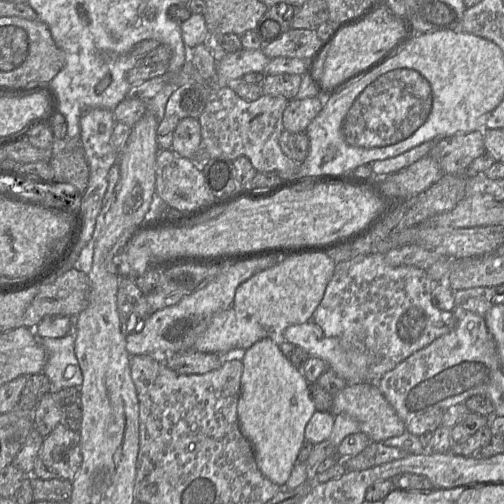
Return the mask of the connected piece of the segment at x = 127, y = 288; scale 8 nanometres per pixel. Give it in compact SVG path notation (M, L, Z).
M119 278L116 295L120 328L124 336L138 332L150 313L146 295L138 288L134 280Z

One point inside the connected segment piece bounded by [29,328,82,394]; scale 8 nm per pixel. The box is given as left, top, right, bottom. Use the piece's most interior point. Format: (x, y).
(61, 369)

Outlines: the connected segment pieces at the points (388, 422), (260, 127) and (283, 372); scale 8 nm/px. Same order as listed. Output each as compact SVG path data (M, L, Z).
M348 383L343 390L333 397L332 413L334 415L346 414L355 419L361 432L366 434L372 442L383 442L407 431L406 423L384 397L377 383Z
M232 85L210 88L210 95L201 115L197 118L202 135L202 146L211 158L234 159L245 156L257 172L275 172L282 180L296 177L301 162L287 157L279 145L284 130L283 112L288 104L283 96L262 94L257 100L247 101L239 97Z
M268 337L248 348L241 361L239 428L253 449L260 472L283 488L305 442L305 427L317 411L310 396L309 382Z

